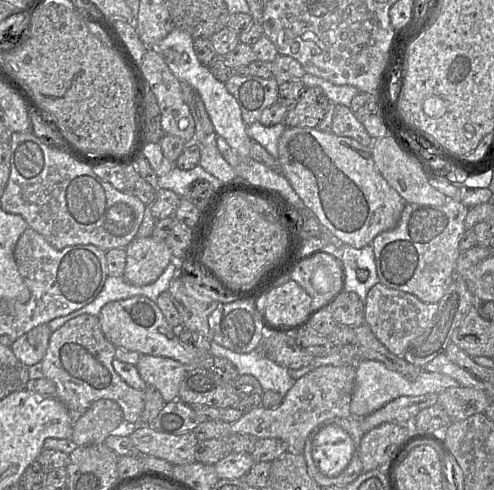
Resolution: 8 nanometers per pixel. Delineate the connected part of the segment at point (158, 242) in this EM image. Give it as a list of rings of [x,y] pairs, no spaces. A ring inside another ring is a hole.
[[[152,236],[135,237],[127,245],[123,278],[129,284],[145,286],[155,282],[173,261],[171,250],[164,240]]]

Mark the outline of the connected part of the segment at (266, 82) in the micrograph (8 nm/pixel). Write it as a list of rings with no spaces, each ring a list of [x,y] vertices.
[[[233,74],[224,84],[239,104],[242,120],[247,126],[259,121],[263,110],[278,101],[279,83],[274,77],[263,79]]]

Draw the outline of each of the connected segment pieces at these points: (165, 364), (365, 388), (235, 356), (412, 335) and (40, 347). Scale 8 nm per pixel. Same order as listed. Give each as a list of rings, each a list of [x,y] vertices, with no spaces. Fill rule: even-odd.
[[[141,355],[136,368],[147,386],[155,387],[165,403],[178,400],[179,385],[187,367],[167,357]]]
[[[360,360],[356,364],[356,376],[350,403],[350,412],[355,418],[363,418],[398,397],[419,396],[429,393],[438,394],[447,388],[457,386],[460,385],[455,379],[442,373],[422,370],[417,378],[407,378],[399,372],[388,369],[379,361]]]
[[[212,340],[210,352],[216,357],[230,361],[239,375],[255,377],[264,391],[272,390],[285,396],[296,381],[291,377],[288,368],[277,364],[259,351],[236,353]]]
[[[378,282],[368,292],[364,320],[376,338],[394,355],[403,357],[410,343],[422,335],[433,320],[438,303],[425,303],[416,296]]]
[[[48,324],[39,325],[15,340],[10,348],[19,361],[32,366],[43,360],[51,334]]]

